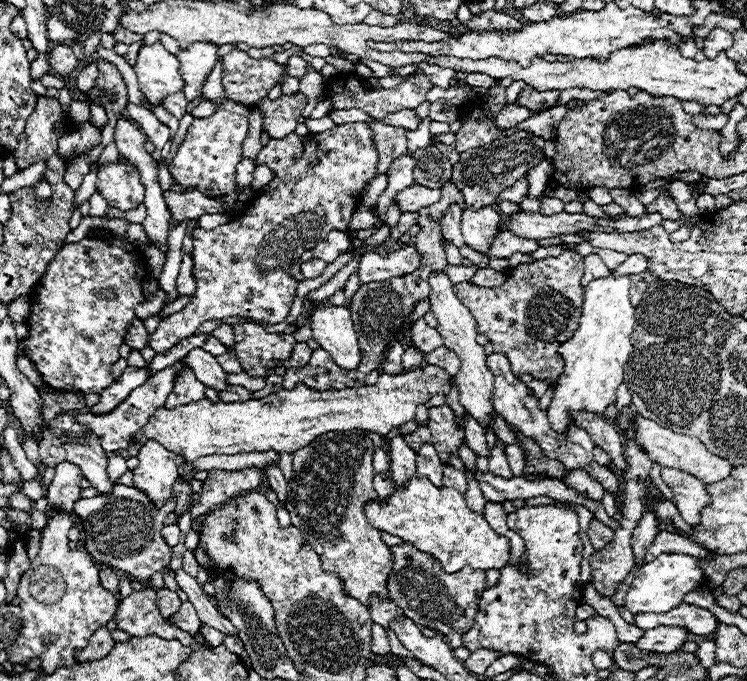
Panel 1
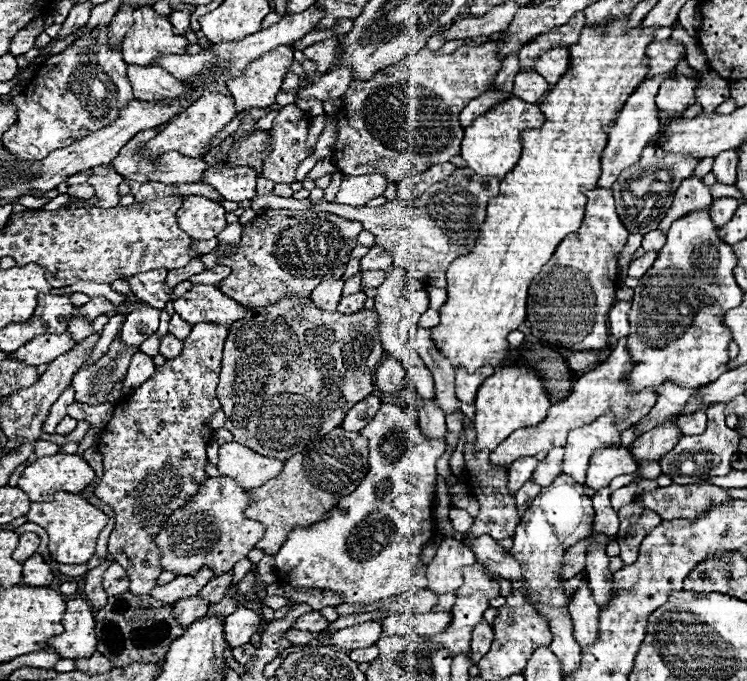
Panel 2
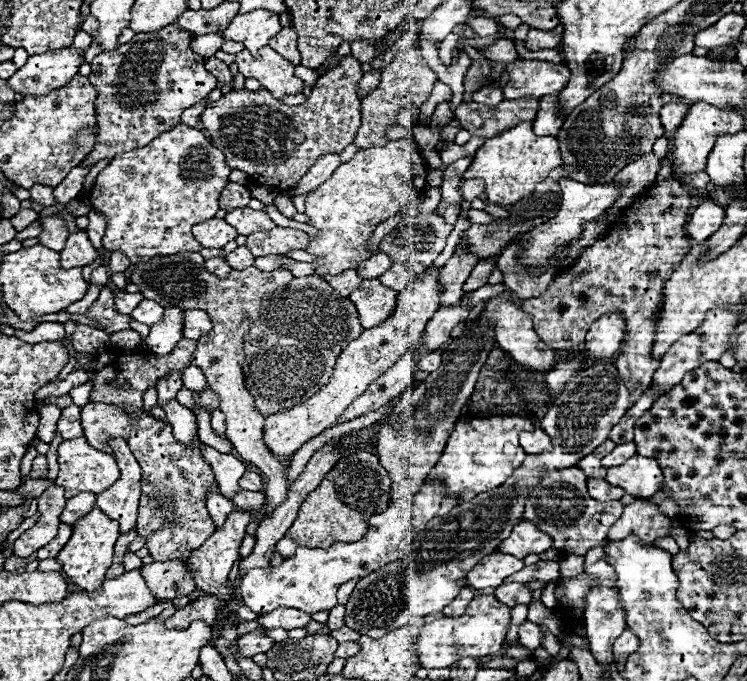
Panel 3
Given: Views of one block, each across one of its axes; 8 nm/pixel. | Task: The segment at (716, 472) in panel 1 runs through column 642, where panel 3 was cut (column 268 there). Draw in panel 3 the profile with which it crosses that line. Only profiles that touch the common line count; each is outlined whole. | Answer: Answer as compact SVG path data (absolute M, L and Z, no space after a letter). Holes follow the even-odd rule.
M434 272L432 276L422 274L416 282L412 282L404 292L398 294L398 306L386 322L382 322L380 326L374 326L374 328L366 328L360 334L360 338L352 340L344 348L328 386L324 386L308 402L294 406L288 412L280 412L280 414L266 418L264 444L268 446L268 450L272 450L272 454L292 456L304 442L308 442L310 438L318 436L322 430L332 426L332 422L336 418L340 418L340 414L368 388L368 384L374 382L376 378L380 378L380 374L384 374L384 370L392 368L404 352L416 350L420 346L426 322L438 310L438 302L440 302L438 274L440 272Z

